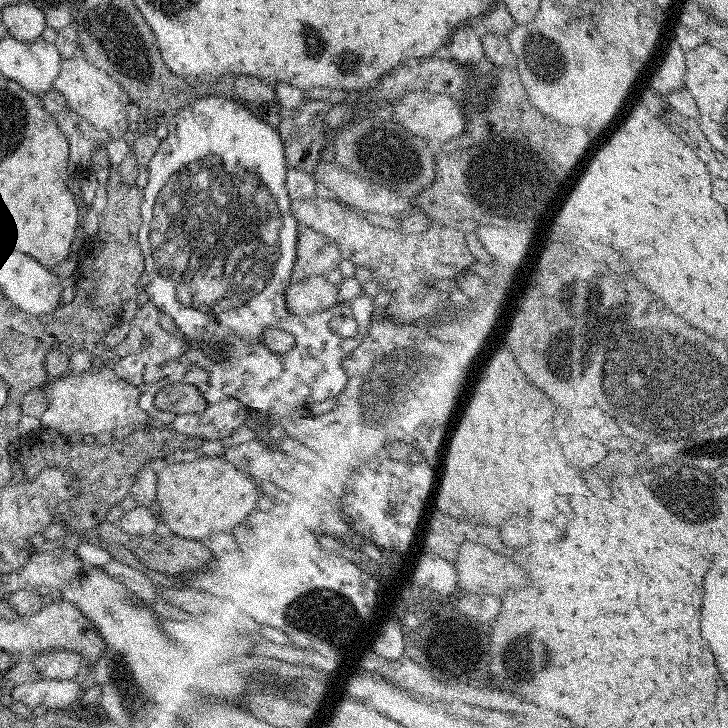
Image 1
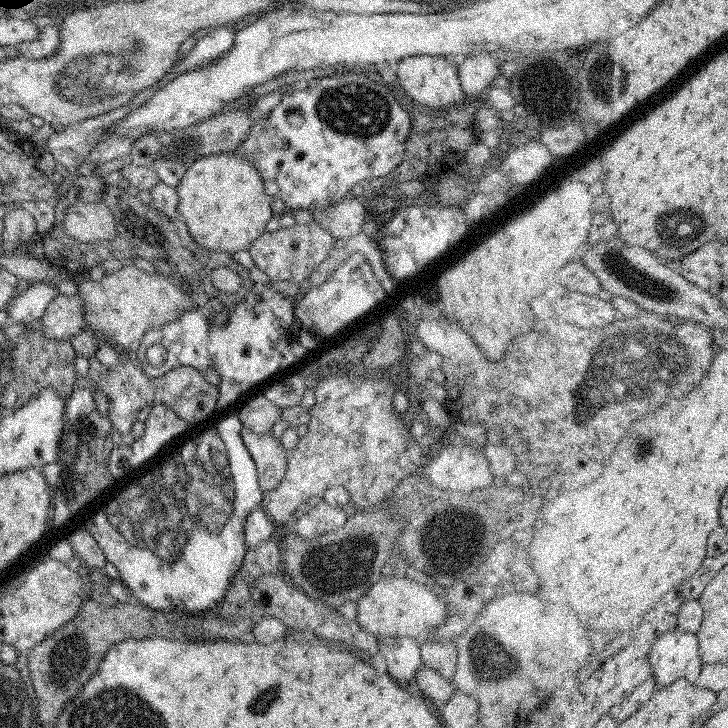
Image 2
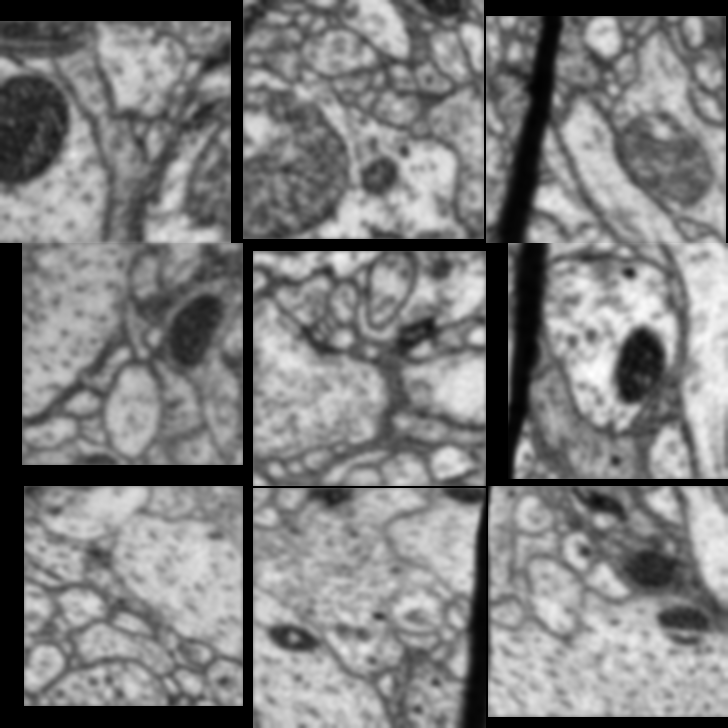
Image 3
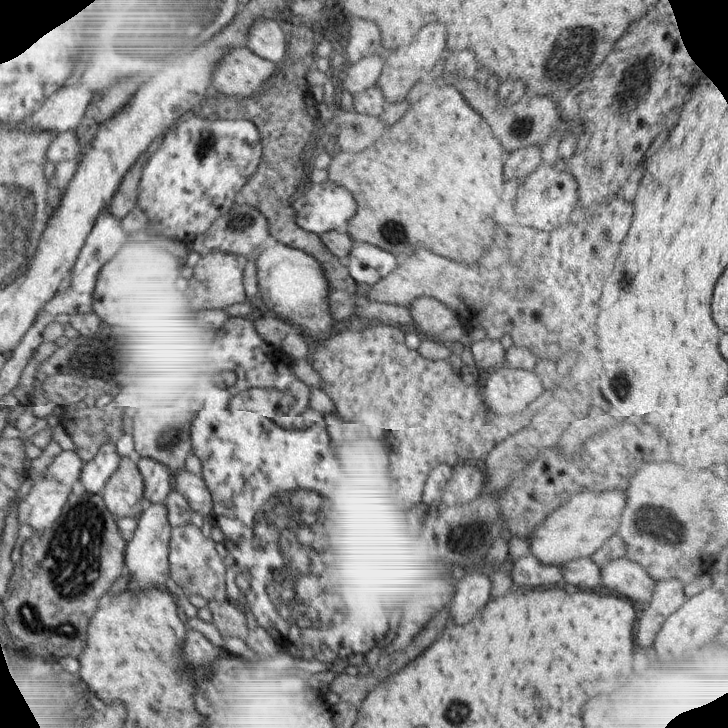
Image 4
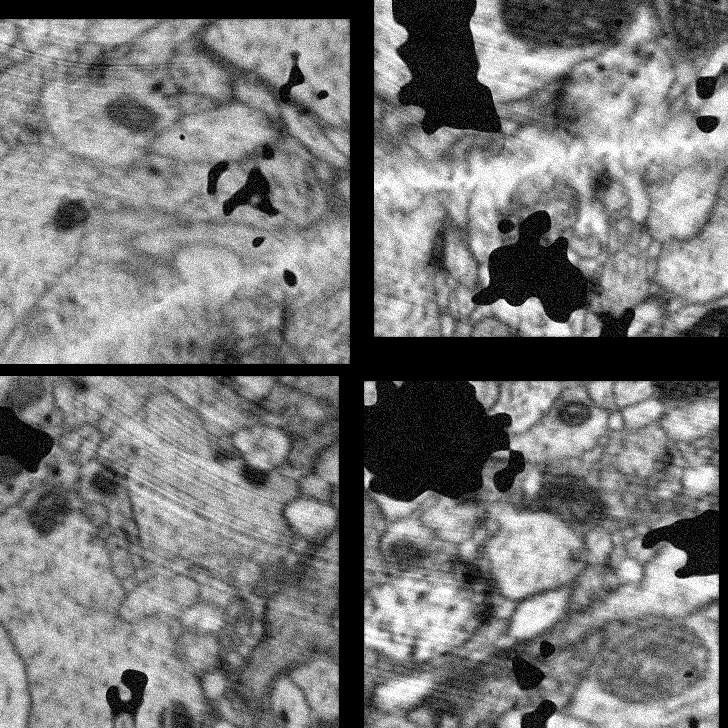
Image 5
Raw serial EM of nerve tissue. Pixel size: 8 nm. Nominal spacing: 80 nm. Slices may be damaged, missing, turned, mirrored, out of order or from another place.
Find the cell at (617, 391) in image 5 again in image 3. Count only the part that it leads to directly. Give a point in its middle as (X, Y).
(446, 47)

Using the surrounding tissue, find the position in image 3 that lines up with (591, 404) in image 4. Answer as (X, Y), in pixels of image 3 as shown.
(212, 522)

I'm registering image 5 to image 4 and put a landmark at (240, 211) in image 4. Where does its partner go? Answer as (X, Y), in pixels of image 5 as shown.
(403, 559)

